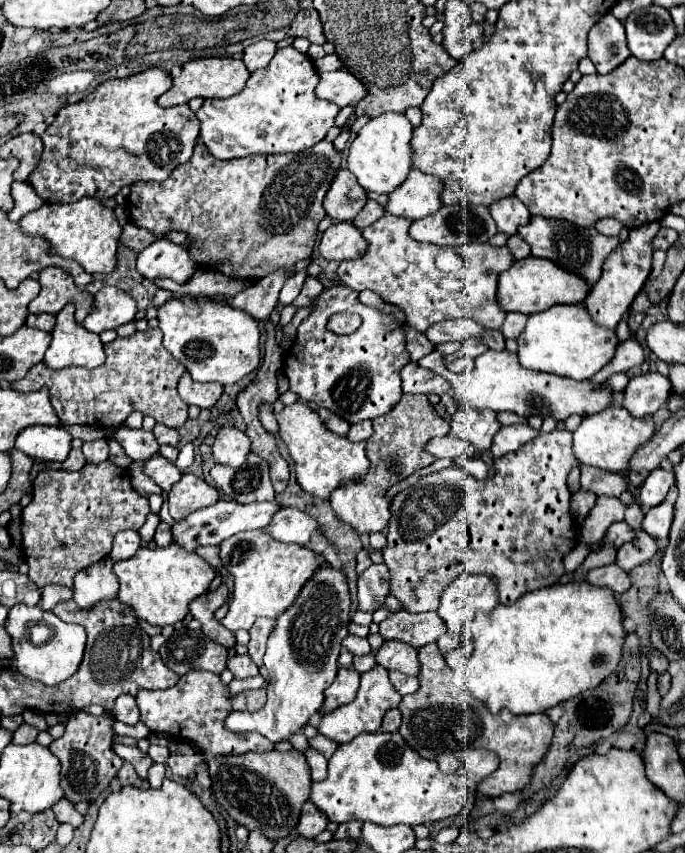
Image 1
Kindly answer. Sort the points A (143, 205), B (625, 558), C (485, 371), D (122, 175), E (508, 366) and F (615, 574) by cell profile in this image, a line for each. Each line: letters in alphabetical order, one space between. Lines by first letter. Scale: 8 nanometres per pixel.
A
B
C E
D
F

